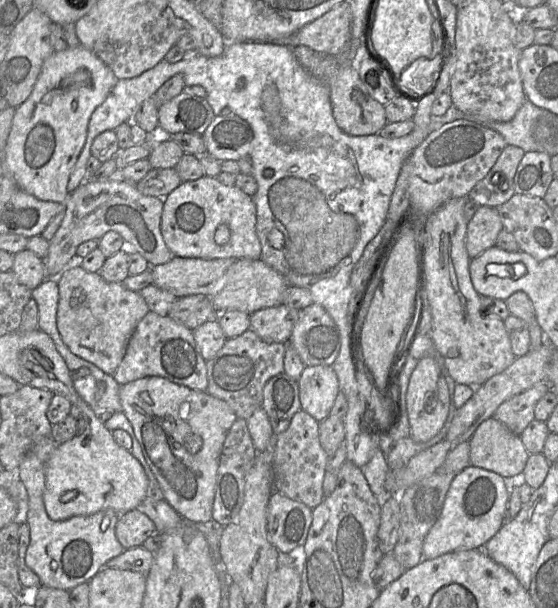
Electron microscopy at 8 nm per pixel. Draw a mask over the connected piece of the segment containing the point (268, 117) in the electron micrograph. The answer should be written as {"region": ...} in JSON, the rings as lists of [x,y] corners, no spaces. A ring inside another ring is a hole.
{"region":[[[226,42],[224,52],[220,56],[207,57],[198,54],[189,60],[180,60],[176,63],[169,63],[163,59],[139,76],[118,79],[105,101],[94,110],[90,117],[85,144],[68,181],[69,194],[87,179],[86,164],[92,155],[91,146],[94,139],[106,130],[115,130],[124,122],[132,122],[141,103],[153,97],[157,90],[176,74],[183,76],[185,86],[200,85],[206,90],[205,98],[216,116],[227,107],[235,115],[248,122],[252,128],[250,158],[253,166],[252,177],[258,186],[252,200],[256,206],[256,233],[261,244],[261,259],[280,273],[289,286],[307,289],[314,303],[321,305],[338,327],[341,347],[331,367],[338,378],[339,392],[344,394],[348,405],[343,418],[346,460],[361,468],[380,449],[379,435],[369,436],[360,429],[360,419],[365,413],[365,403],[360,399],[356,372],[353,369],[348,348],[351,273],[366,245],[377,235],[387,219],[390,200],[404,162],[432,131],[444,124],[465,119],[466,115],[452,105],[441,116],[431,115],[428,129],[414,128],[410,134],[400,138],[389,139],[379,134],[348,135],[335,122],[328,87],[299,64],[291,47],[273,42]],[[240,80],[244,80],[245,87],[238,90]]]}

